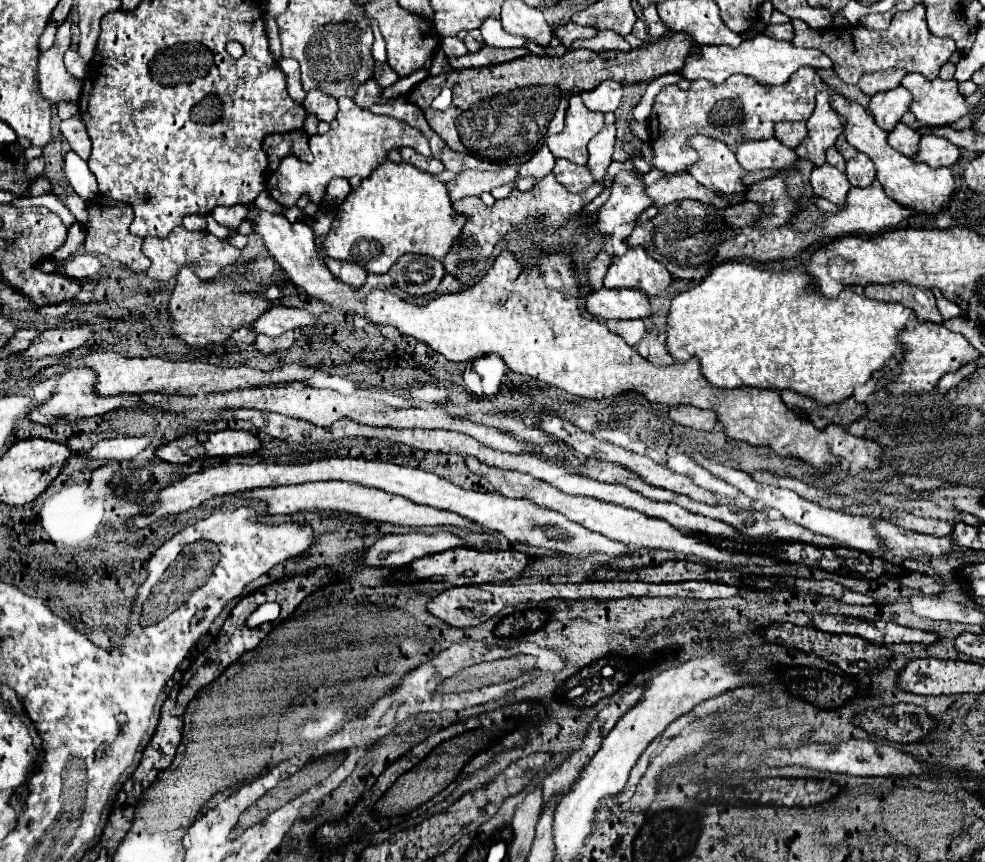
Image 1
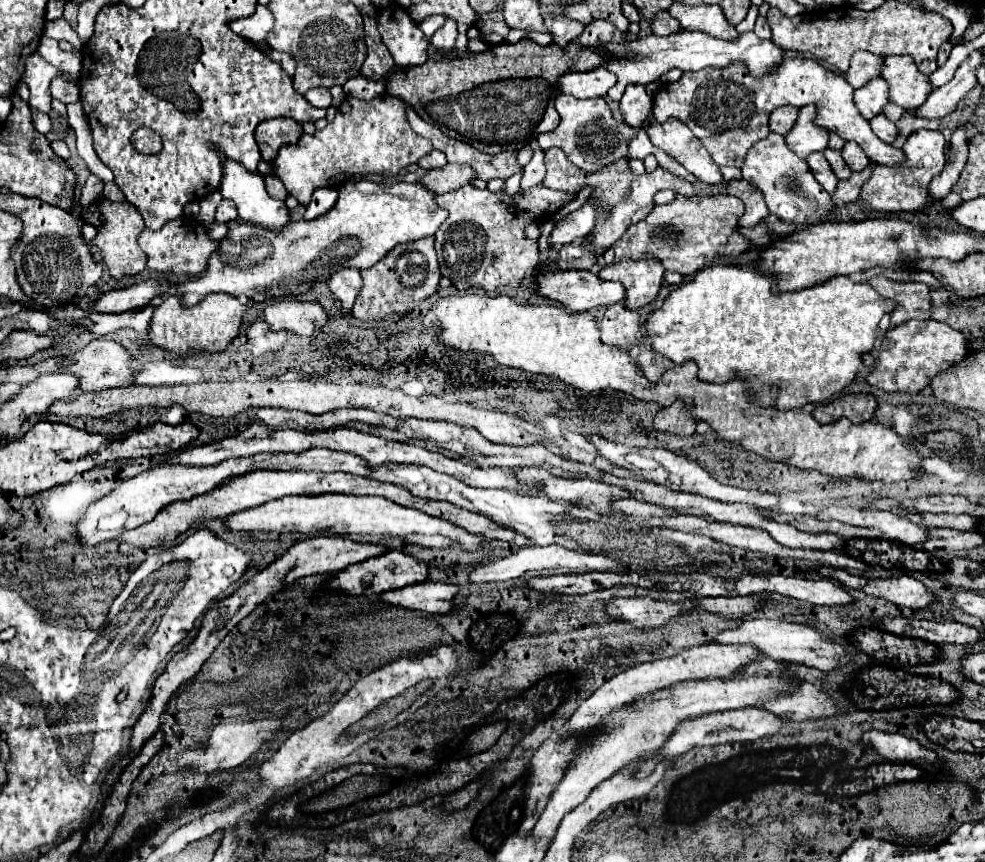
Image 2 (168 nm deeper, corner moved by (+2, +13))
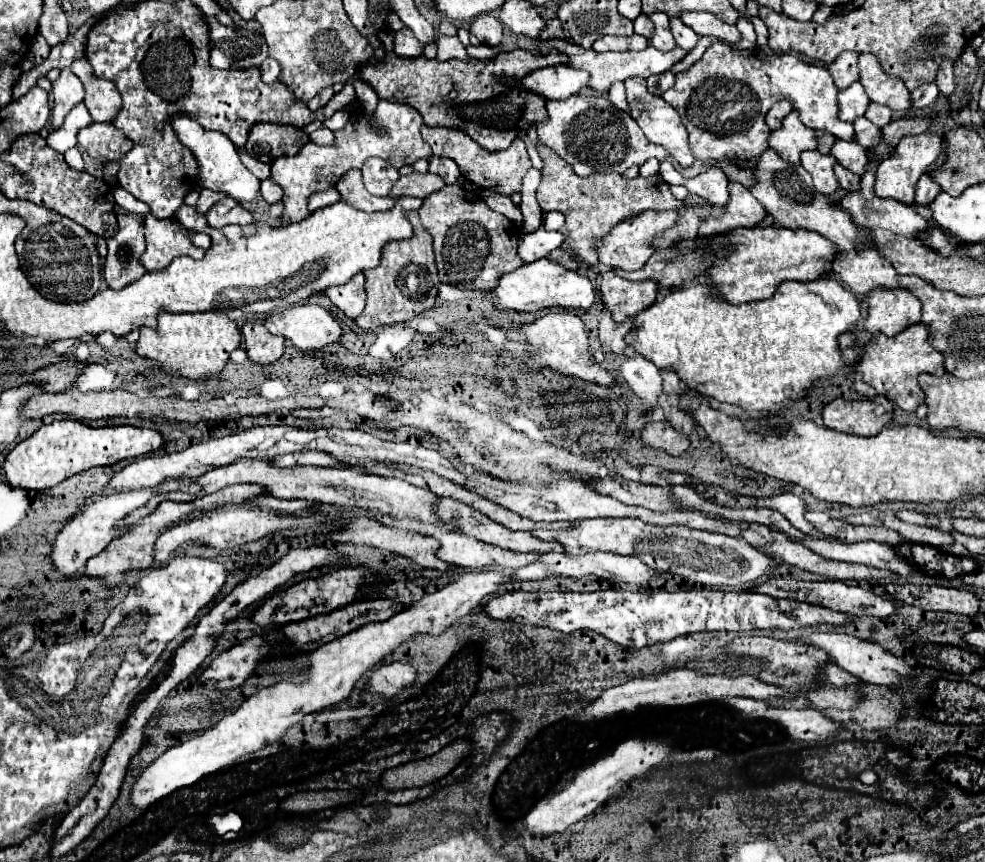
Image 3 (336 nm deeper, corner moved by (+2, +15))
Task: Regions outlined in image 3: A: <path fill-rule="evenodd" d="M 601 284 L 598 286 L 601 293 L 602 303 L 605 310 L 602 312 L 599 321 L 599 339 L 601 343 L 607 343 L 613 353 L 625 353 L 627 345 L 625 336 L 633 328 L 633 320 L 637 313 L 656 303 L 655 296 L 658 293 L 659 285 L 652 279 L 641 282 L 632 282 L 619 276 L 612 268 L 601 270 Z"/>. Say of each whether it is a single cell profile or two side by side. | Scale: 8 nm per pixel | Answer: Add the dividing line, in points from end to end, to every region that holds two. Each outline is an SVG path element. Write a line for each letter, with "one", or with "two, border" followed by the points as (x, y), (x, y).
A: two, border (606, 308), (615, 320), (622, 321), (628, 317), (633, 318)

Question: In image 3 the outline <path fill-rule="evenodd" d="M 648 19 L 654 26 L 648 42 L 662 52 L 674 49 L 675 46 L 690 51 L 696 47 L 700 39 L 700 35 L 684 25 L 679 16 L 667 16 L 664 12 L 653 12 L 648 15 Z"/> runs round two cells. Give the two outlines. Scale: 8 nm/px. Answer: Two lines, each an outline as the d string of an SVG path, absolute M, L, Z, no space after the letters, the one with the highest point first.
M653 12L648 15L648 19L650 19L654 26L653 32L650 38L648 38L650 45L662 52L674 49L677 43L670 31L670 16L667 16L667 13L664 12Z
M670 16L669 26L677 46L682 47L687 51L696 47L695 45L697 45L697 42L699 41L700 35L697 35L693 29L684 25L681 19L679 19L679 16Z

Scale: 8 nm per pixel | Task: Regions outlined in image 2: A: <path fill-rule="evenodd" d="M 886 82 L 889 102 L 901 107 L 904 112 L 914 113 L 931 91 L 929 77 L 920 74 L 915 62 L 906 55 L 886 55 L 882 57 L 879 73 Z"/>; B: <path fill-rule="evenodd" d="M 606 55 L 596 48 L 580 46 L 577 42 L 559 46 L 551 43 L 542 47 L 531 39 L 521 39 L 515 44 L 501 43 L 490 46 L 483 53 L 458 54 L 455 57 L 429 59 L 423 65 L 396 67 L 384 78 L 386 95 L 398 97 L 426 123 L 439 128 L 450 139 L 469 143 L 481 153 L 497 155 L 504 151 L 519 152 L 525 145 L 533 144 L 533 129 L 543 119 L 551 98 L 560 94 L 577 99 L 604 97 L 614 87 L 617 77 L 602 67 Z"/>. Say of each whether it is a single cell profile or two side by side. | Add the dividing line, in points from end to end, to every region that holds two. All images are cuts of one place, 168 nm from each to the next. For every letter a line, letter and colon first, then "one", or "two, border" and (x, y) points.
A: one
B: two, border (601, 66), (596, 66), (590, 70), (566, 72), (557, 83), (557, 90), (560, 93)

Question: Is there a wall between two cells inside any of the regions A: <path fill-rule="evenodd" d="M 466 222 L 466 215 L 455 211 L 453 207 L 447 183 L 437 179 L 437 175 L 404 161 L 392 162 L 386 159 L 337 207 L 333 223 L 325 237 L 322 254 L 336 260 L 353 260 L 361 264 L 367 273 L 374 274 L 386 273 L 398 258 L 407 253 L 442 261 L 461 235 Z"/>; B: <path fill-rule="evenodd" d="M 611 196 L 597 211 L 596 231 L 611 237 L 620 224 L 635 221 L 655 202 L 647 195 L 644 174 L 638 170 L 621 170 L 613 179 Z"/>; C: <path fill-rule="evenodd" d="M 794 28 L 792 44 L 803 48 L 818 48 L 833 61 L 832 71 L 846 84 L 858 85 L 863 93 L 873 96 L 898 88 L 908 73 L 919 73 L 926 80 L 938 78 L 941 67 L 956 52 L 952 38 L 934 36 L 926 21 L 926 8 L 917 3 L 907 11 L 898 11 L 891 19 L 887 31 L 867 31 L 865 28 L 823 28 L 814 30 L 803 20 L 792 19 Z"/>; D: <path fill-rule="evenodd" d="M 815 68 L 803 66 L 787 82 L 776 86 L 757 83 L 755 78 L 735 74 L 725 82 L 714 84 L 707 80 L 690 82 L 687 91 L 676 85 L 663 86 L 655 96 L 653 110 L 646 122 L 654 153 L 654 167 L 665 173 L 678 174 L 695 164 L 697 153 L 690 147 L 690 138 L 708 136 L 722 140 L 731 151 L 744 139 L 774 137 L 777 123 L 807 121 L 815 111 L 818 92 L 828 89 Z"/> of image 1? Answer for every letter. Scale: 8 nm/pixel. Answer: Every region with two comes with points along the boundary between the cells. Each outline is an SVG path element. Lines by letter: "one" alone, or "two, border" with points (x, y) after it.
A: one
B: one
C: two, border (907, 73), (902, 67), (888, 67), (879, 71), (865, 73), (858, 80), (858, 84)
D: one

